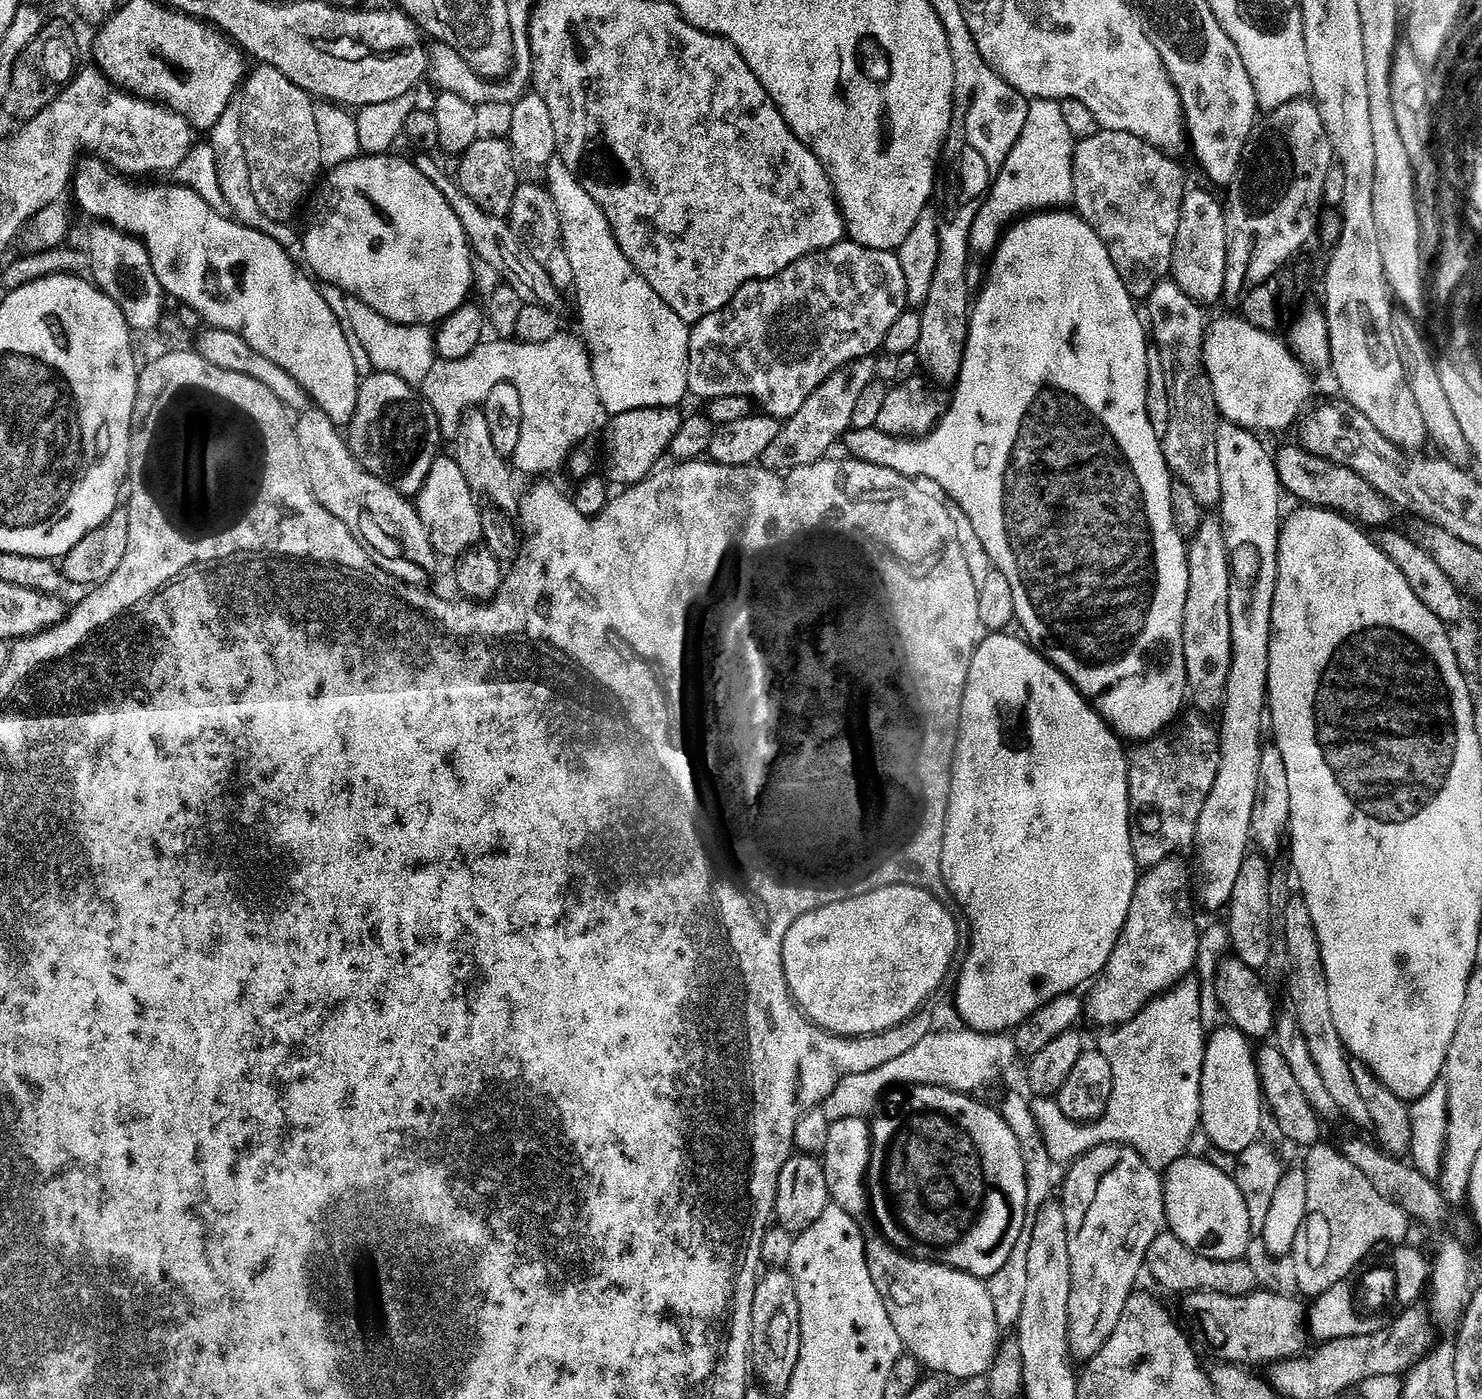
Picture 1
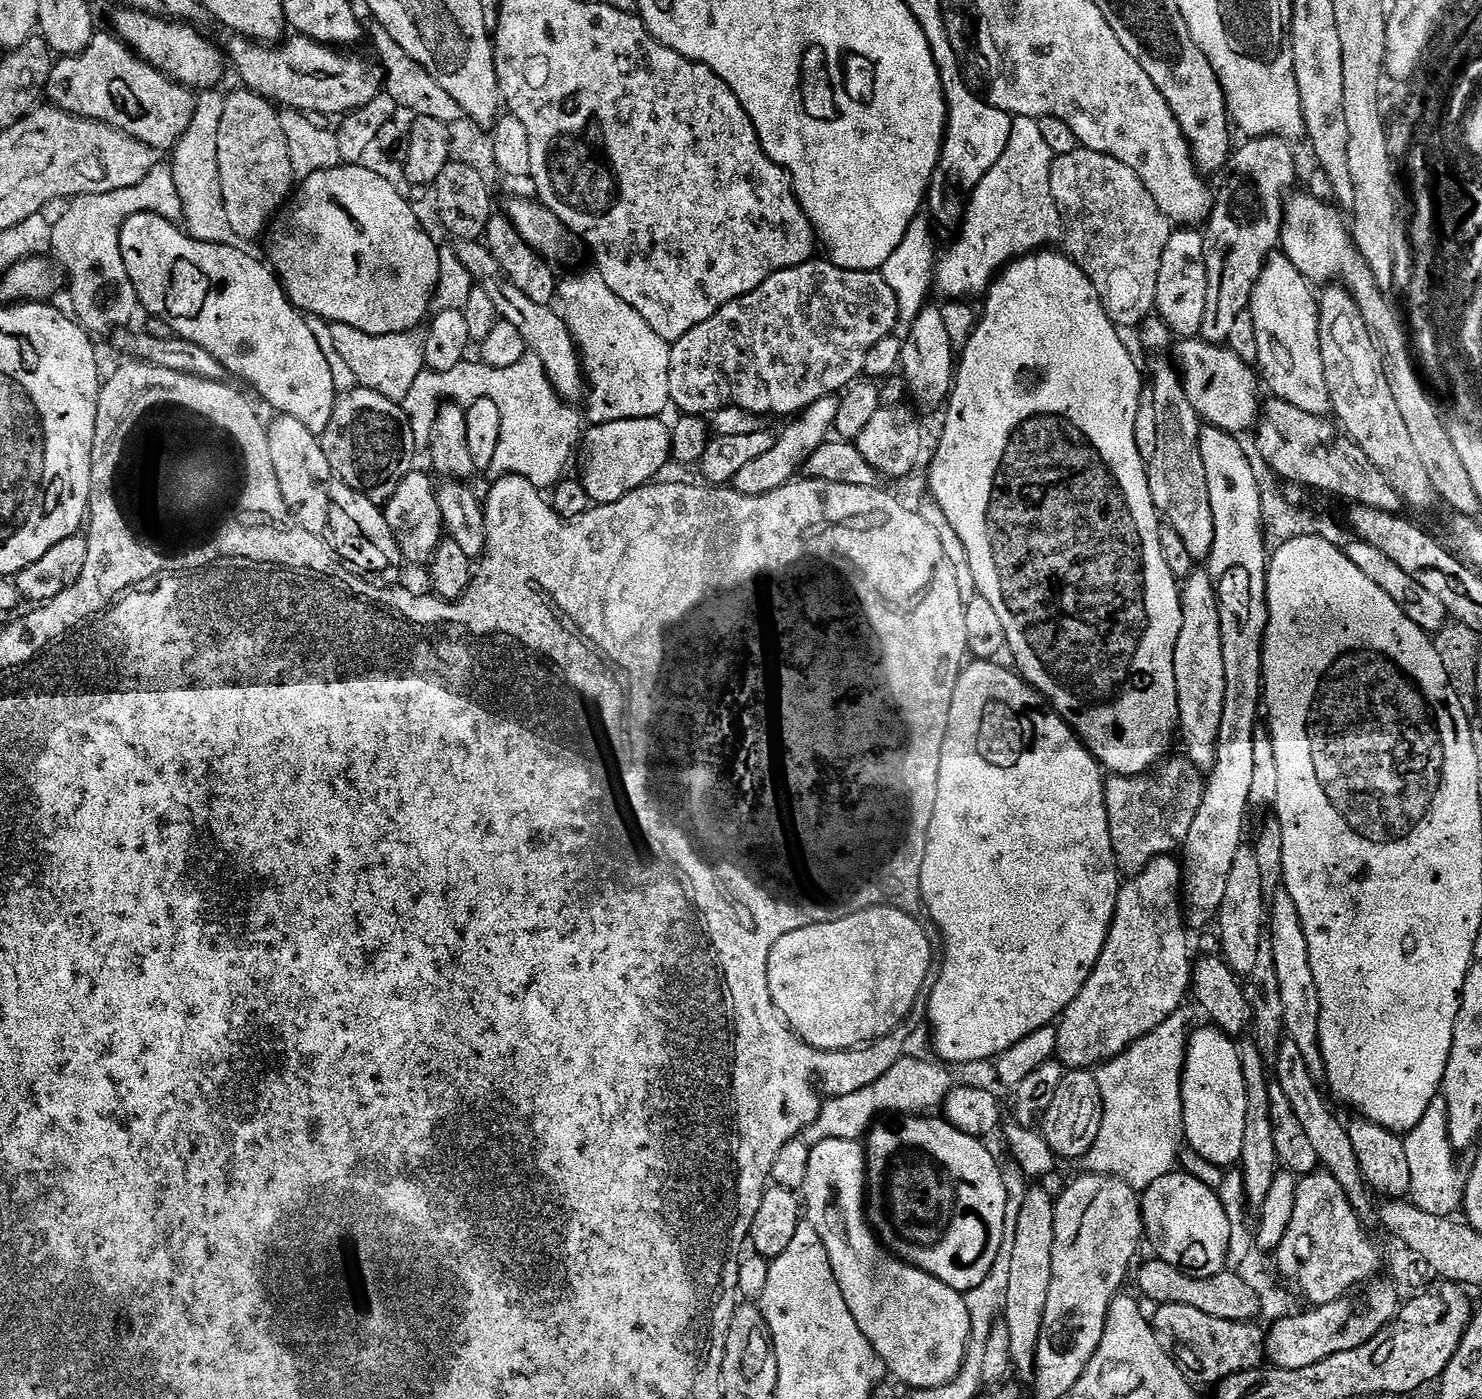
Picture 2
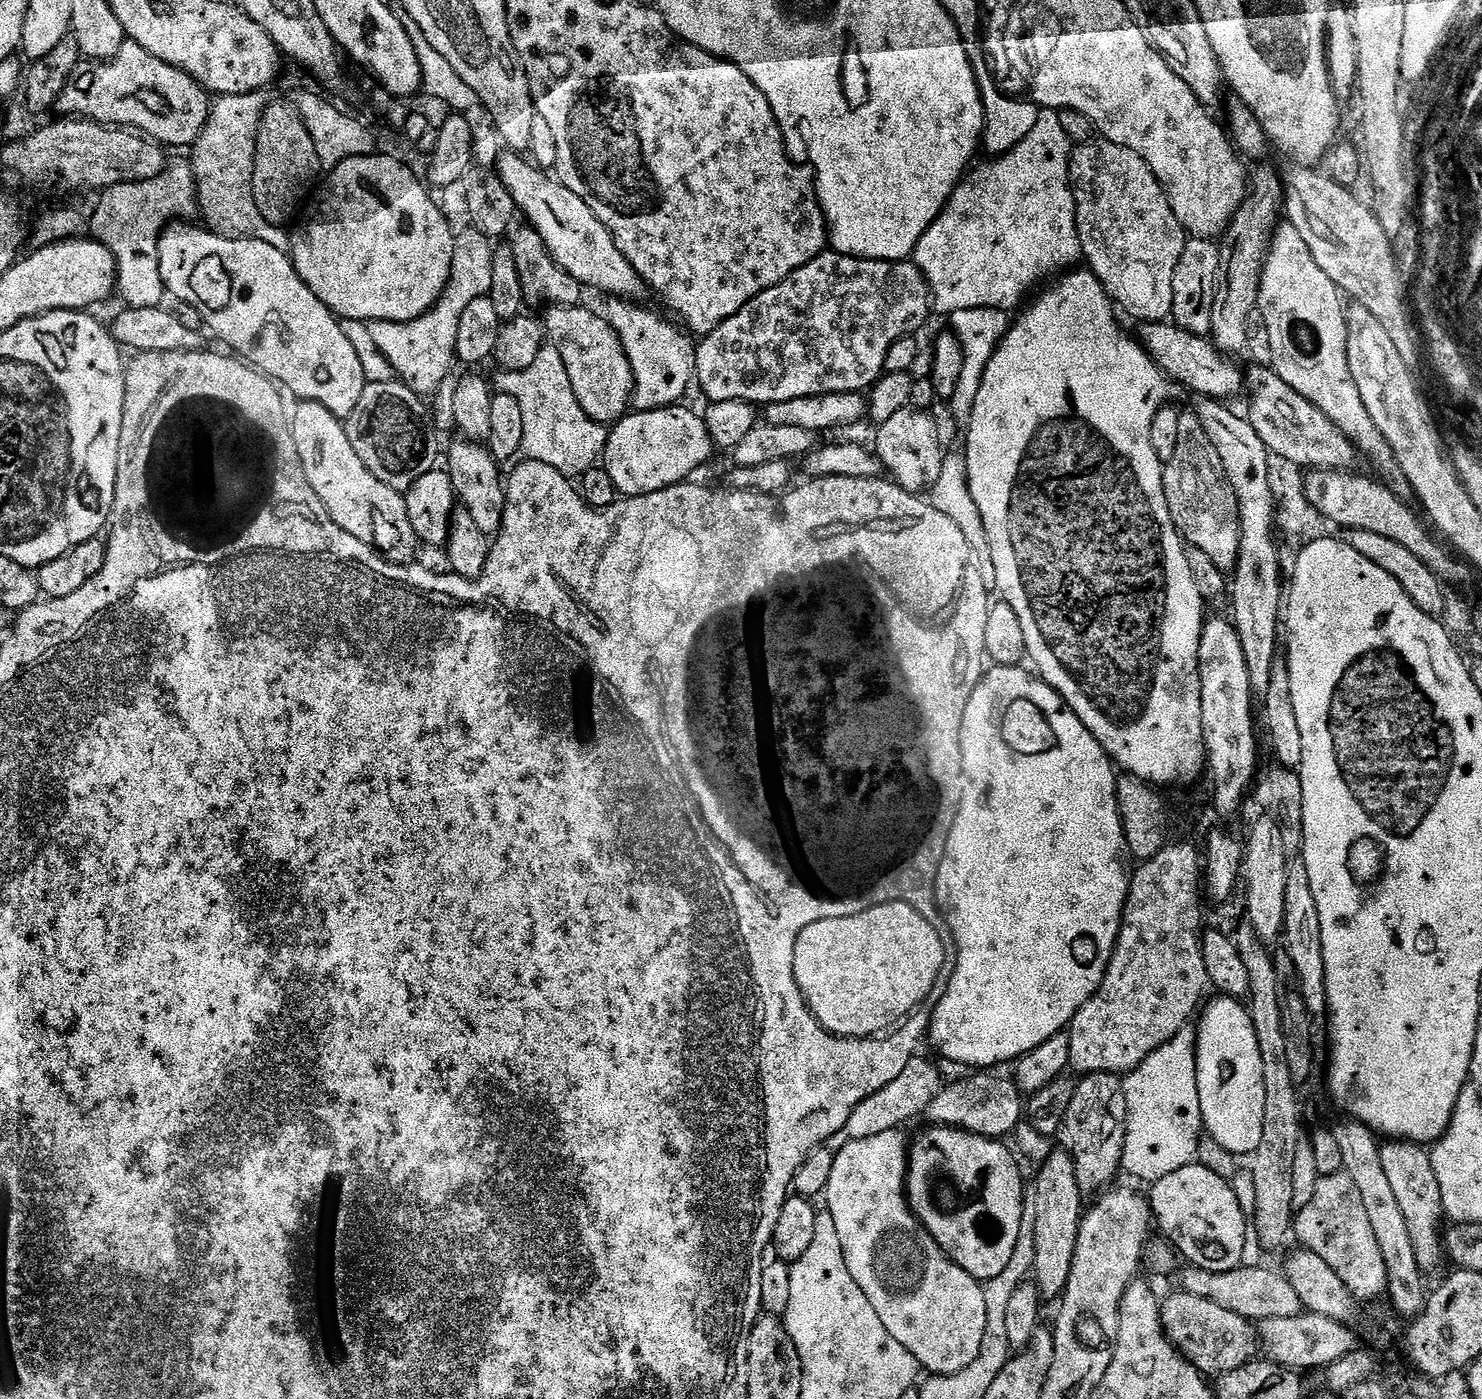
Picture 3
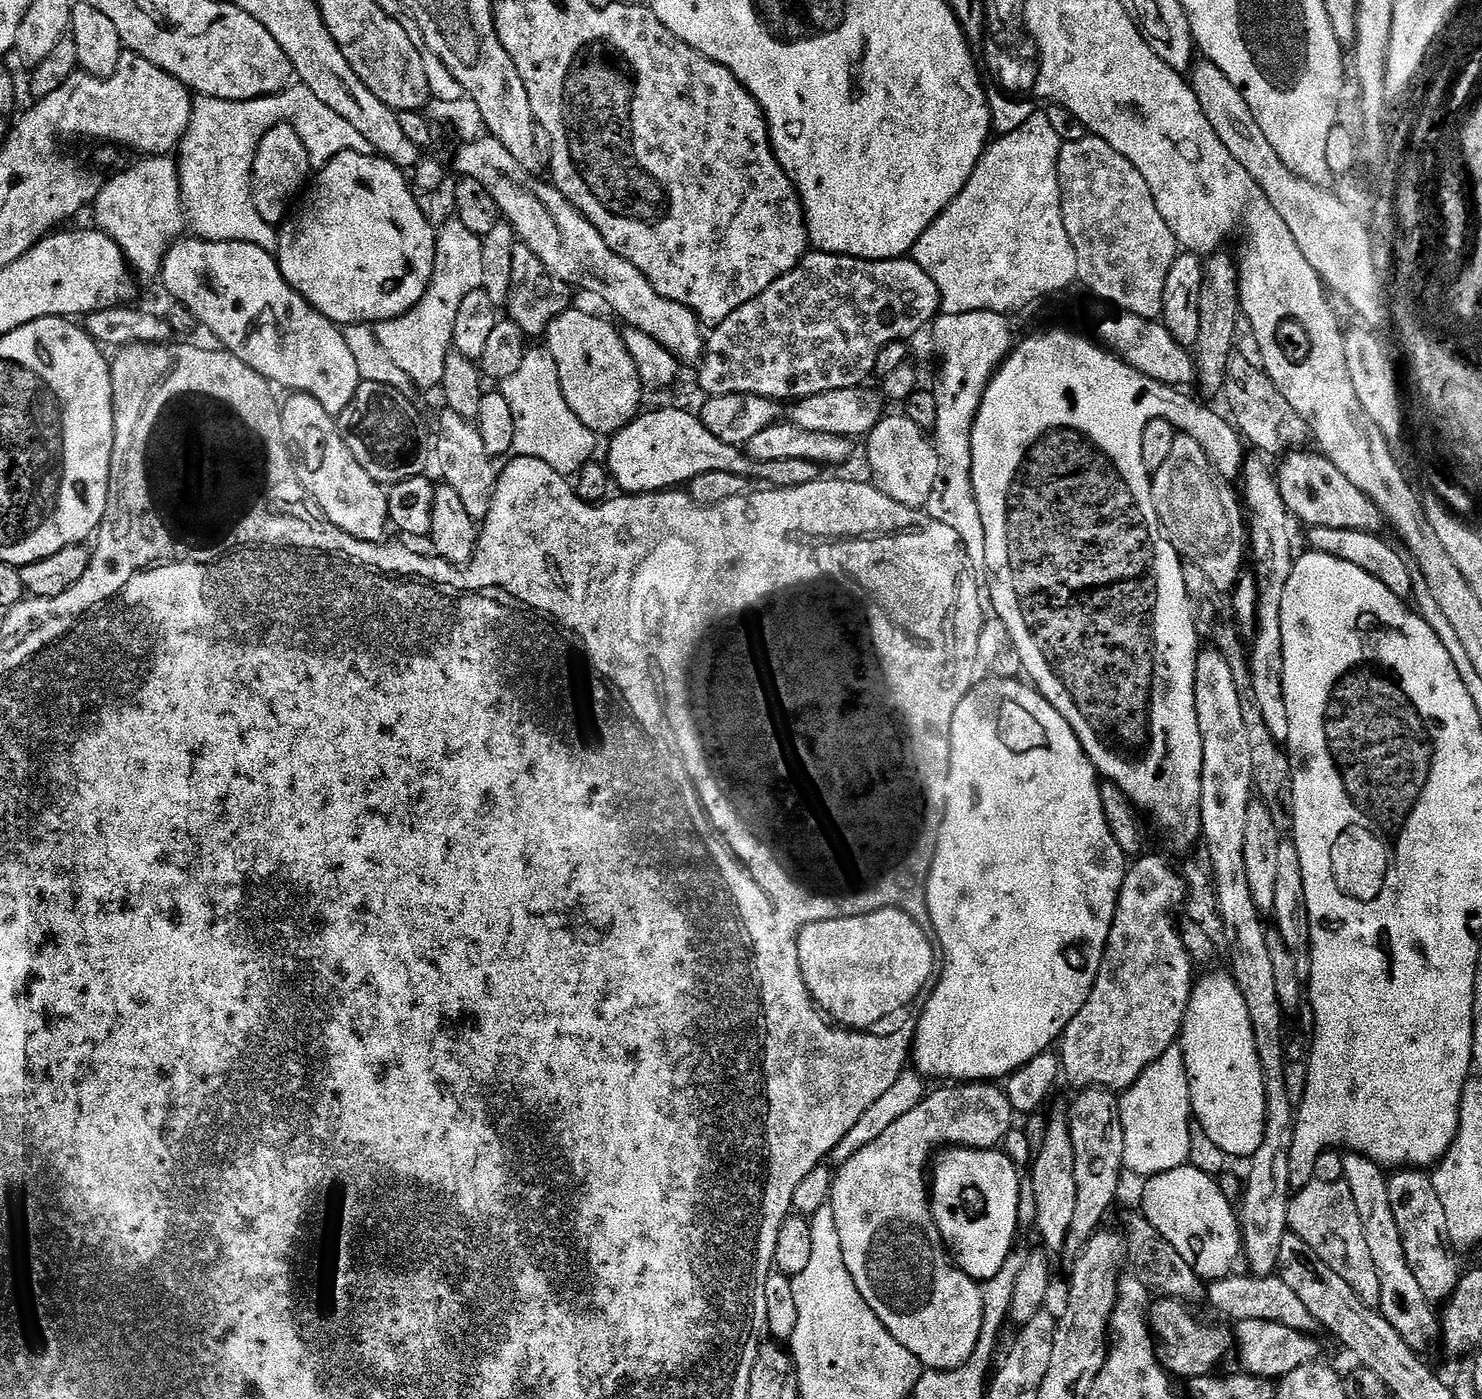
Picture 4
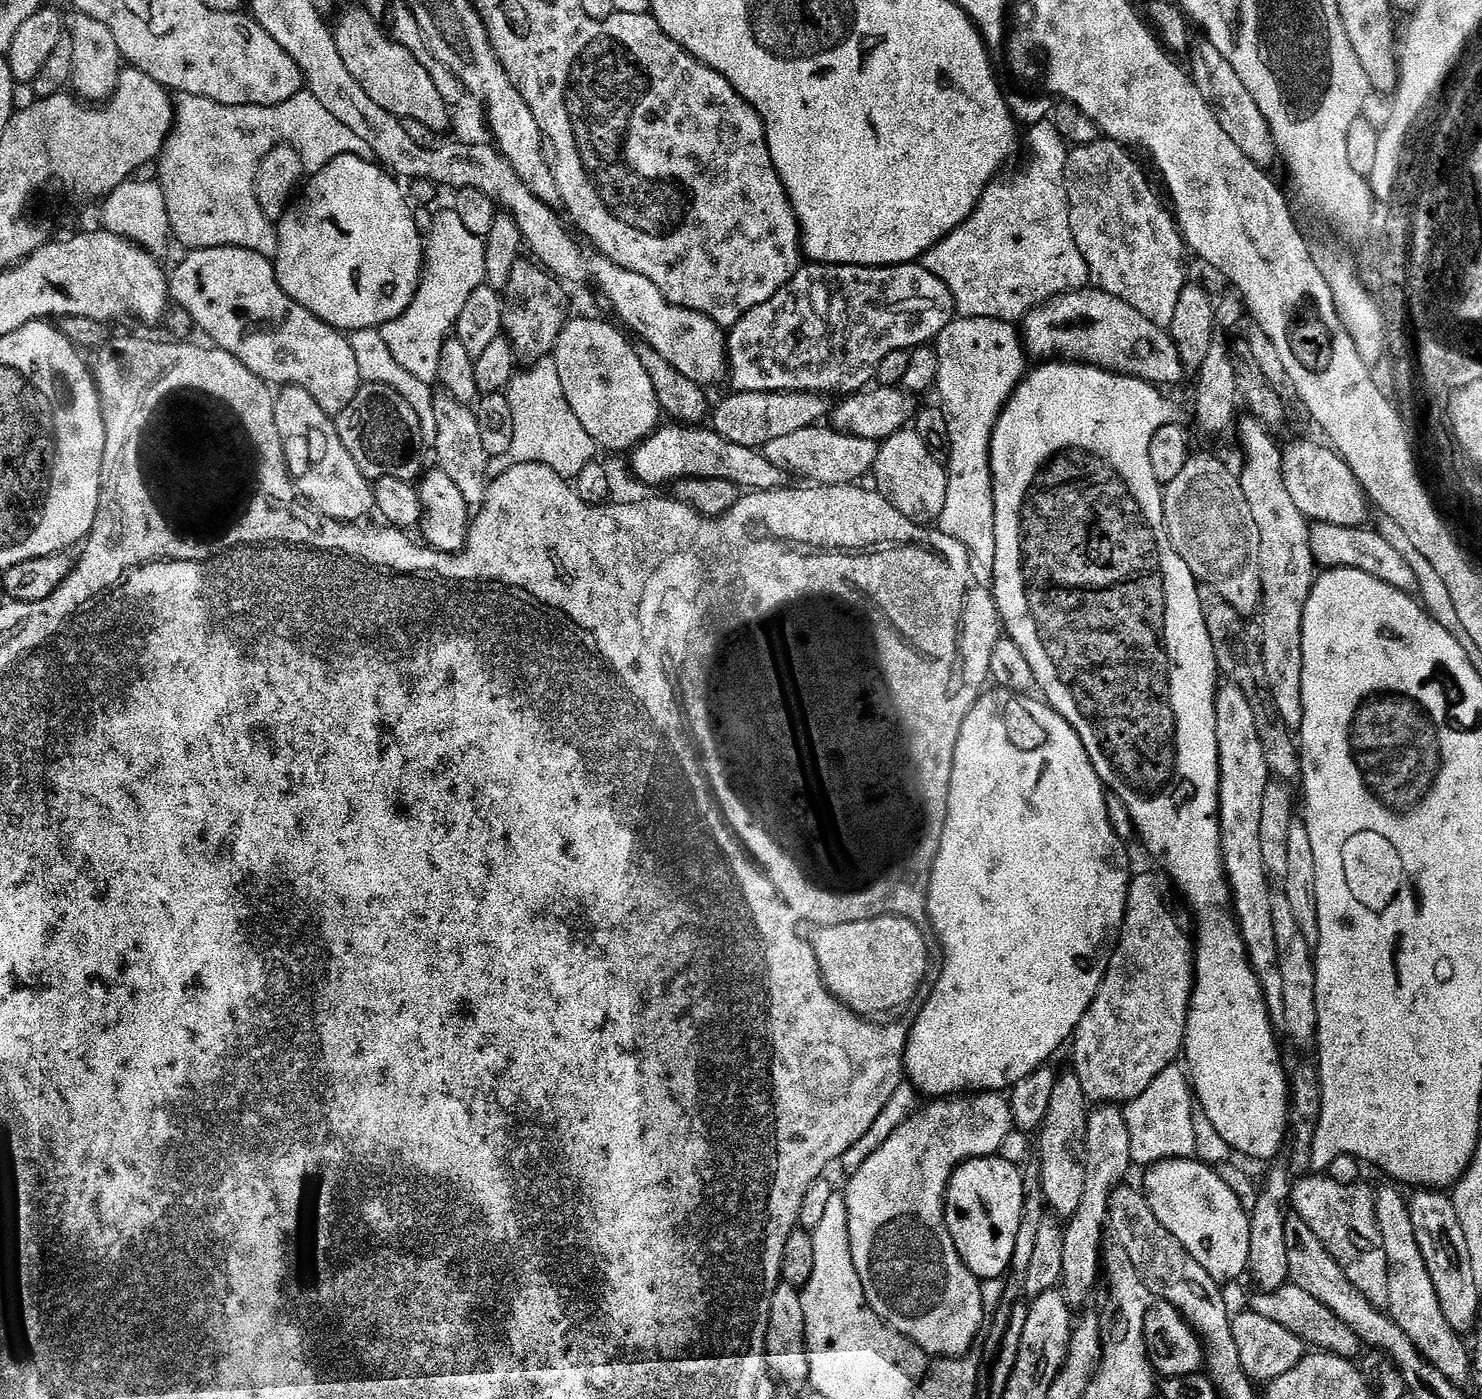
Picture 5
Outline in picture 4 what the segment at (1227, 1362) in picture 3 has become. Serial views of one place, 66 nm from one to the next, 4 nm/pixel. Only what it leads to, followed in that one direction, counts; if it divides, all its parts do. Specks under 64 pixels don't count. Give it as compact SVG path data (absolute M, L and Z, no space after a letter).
M1160 1298L1153 1303L1151 1316L1152 1335L1155 1337L1160 1363L1175 1377L1210 1376L1234 1348L1234 1332L1231 1327L1211 1324L1195 1312L1191 1303L1171 1298Z

